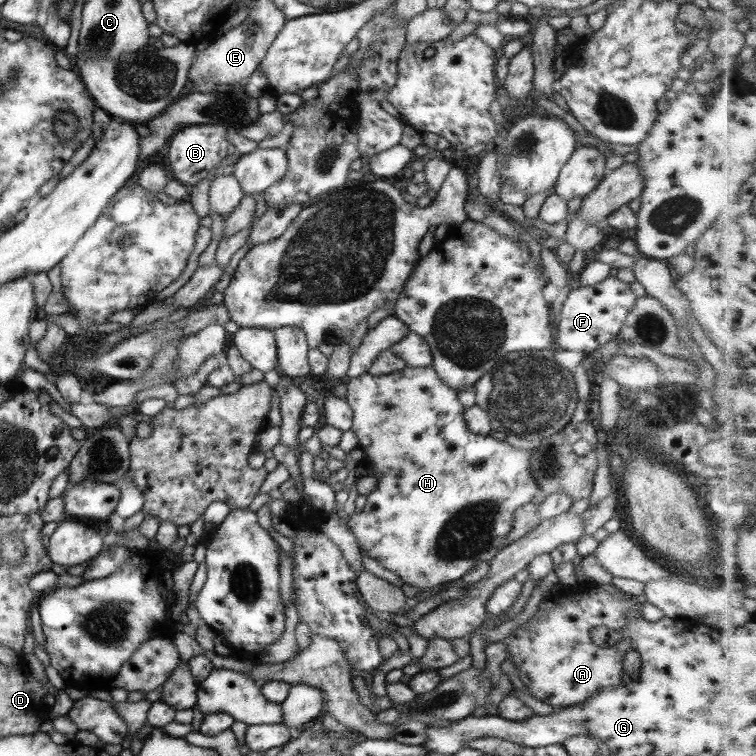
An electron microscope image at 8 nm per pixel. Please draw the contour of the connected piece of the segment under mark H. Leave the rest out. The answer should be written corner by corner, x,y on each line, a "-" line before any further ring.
405,367
381,376
365,373
357,378
348,379
345,388
344,398
352,411
351,433
357,437
358,448
364,452
362,462
371,470
373,478
376,478
375,488
366,496
364,507
358,513
352,512
350,517
348,516
347,526
355,535
359,548
363,549
367,556
377,560
383,568
399,576
403,584
417,586
426,591
439,584
459,581
462,575
477,562
491,560
504,546
506,532
511,528
513,511
522,504
529,503
535,494
541,495
540,488
529,476
529,455
532,453
530,444
525,449
515,449
506,442
494,440
489,435
471,433
462,416
465,408
457,401
457,390
439,380
437,373
431,367

